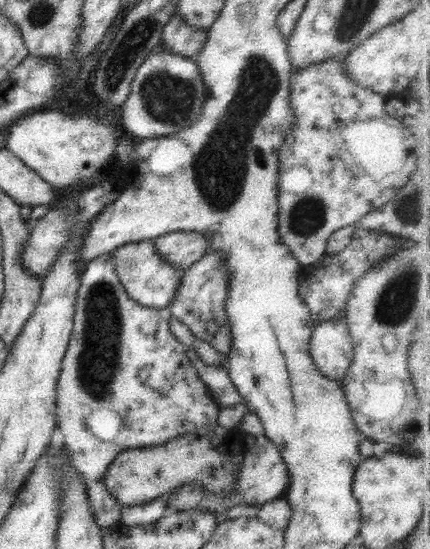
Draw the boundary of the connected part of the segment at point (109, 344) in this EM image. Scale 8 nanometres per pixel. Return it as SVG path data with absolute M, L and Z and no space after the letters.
M112 254L85 263L76 300L73 331L56 387L56 421L65 438L64 447L71 455L71 465L86 485L92 515L99 527L104 528L119 523L123 507L107 491L104 482L109 464L125 451L161 446L175 436L213 425L221 408L199 379L187 349L171 333L164 311L145 308L127 295L116 274Z

